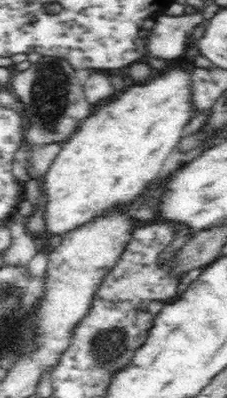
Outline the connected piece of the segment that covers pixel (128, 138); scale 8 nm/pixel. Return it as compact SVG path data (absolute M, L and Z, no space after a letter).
M176 68L163 70L163 74L155 74L149 82L139 86L131 86L123 94L118 94L115 100L107 101L105 106L99 106L95 112L81 121L79 130L71 135L69 142L63 144L61 154L54 158L48 171L44 174L42 189L46 192L44 212L45 231L38 233L39 248L50 249L55 241L65 232L91 221L94 217L102 216L117 204L125 204L134 200L151 180L161 176L163 162L179 146L183 139L183 128L191 122L191 118L199 112L195 100L192 100L192 74Z

